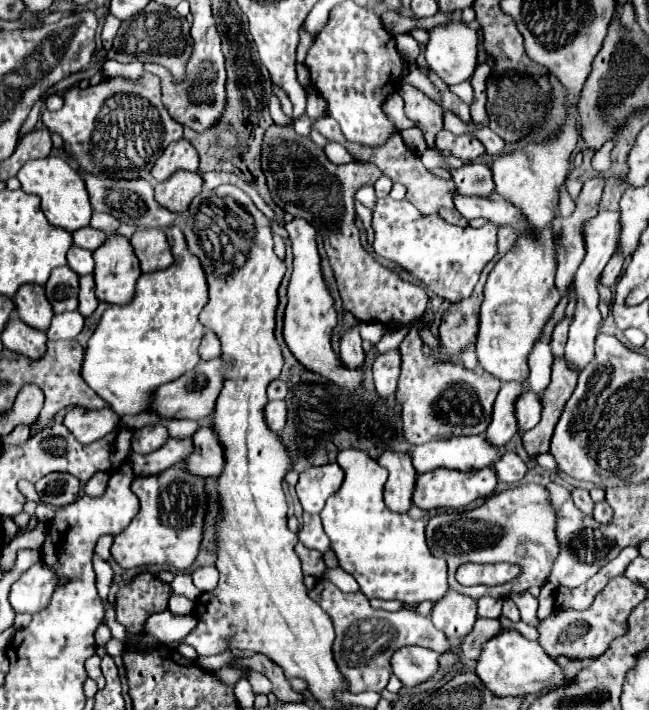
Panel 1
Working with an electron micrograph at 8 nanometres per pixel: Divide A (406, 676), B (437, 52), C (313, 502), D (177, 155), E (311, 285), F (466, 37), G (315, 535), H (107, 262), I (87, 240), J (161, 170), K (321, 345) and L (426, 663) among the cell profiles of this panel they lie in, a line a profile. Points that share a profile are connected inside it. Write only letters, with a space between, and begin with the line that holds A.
A L
B F
C
D J
E K
G
H
I

